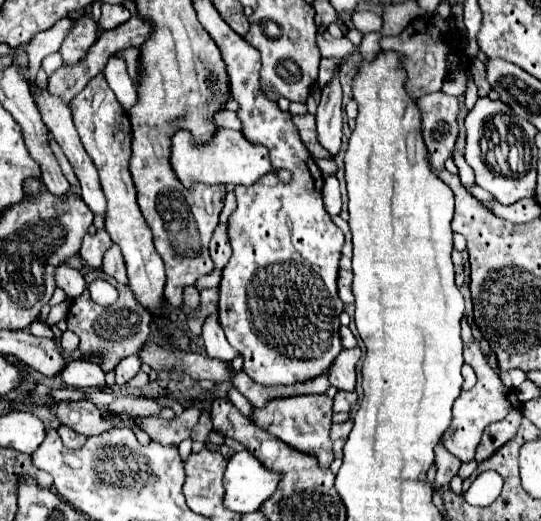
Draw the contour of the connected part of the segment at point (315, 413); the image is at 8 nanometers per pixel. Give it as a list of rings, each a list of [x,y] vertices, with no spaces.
[[[326,394],[322,396],[288,396],[288,398],[274,398],[266,402],[264,408],[254,408],[248,416],[252,424],[260,426],[262,430],[270,432],[272,436],[280,438],[288,446],[314,454],[320,460],[320,466],[330,466],[334,460],[332,454],[332,440],[330,440],[330,426],[332,426],[332,398]]]

